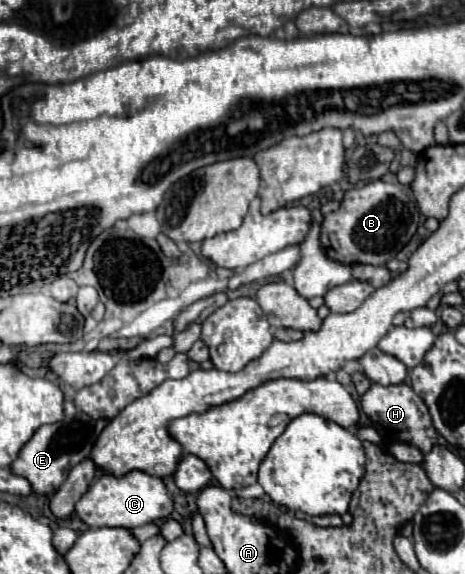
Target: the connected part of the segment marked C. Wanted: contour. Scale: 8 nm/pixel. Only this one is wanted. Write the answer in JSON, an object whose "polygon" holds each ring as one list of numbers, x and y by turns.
{"polygon":[[132,471,118,479,112,475,100,475,86,495,76,503,76,515,90,527,142,527,160,519,170,517,174,511,174,501,164,485,164,479,152,477,142,471]]}

